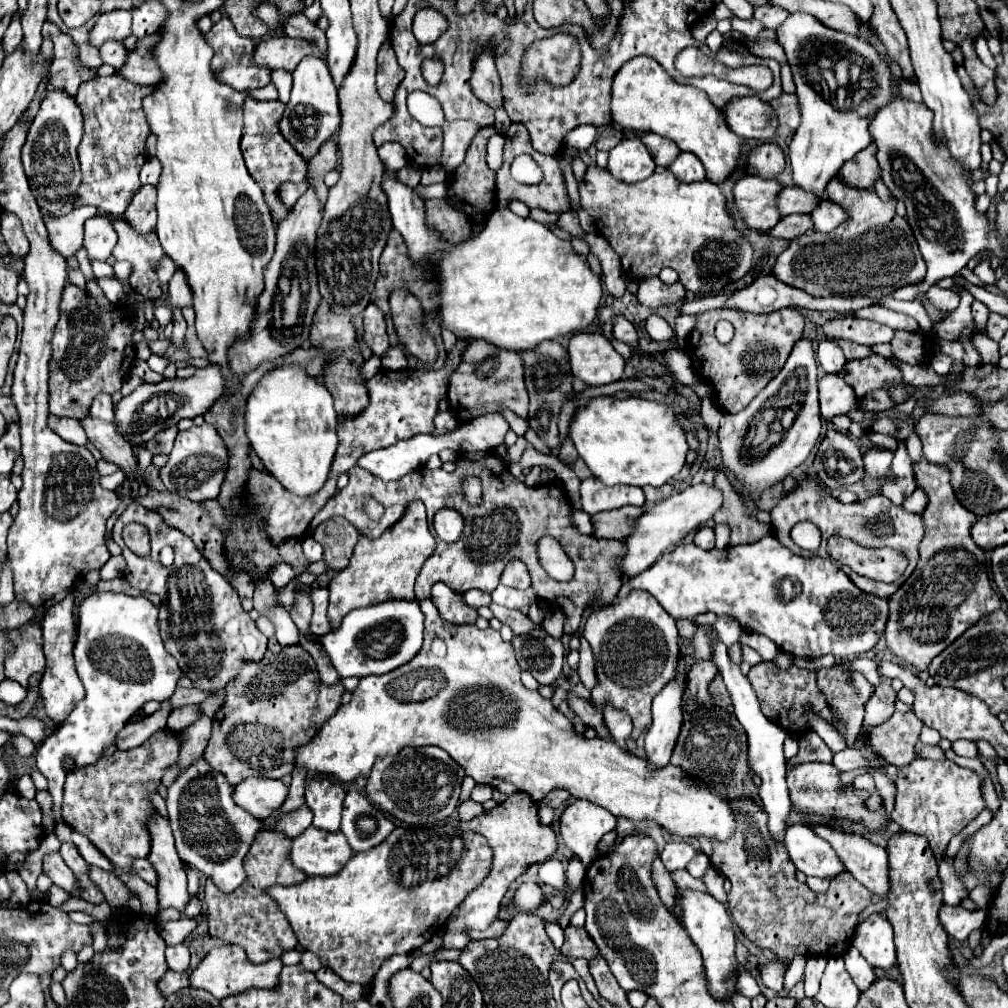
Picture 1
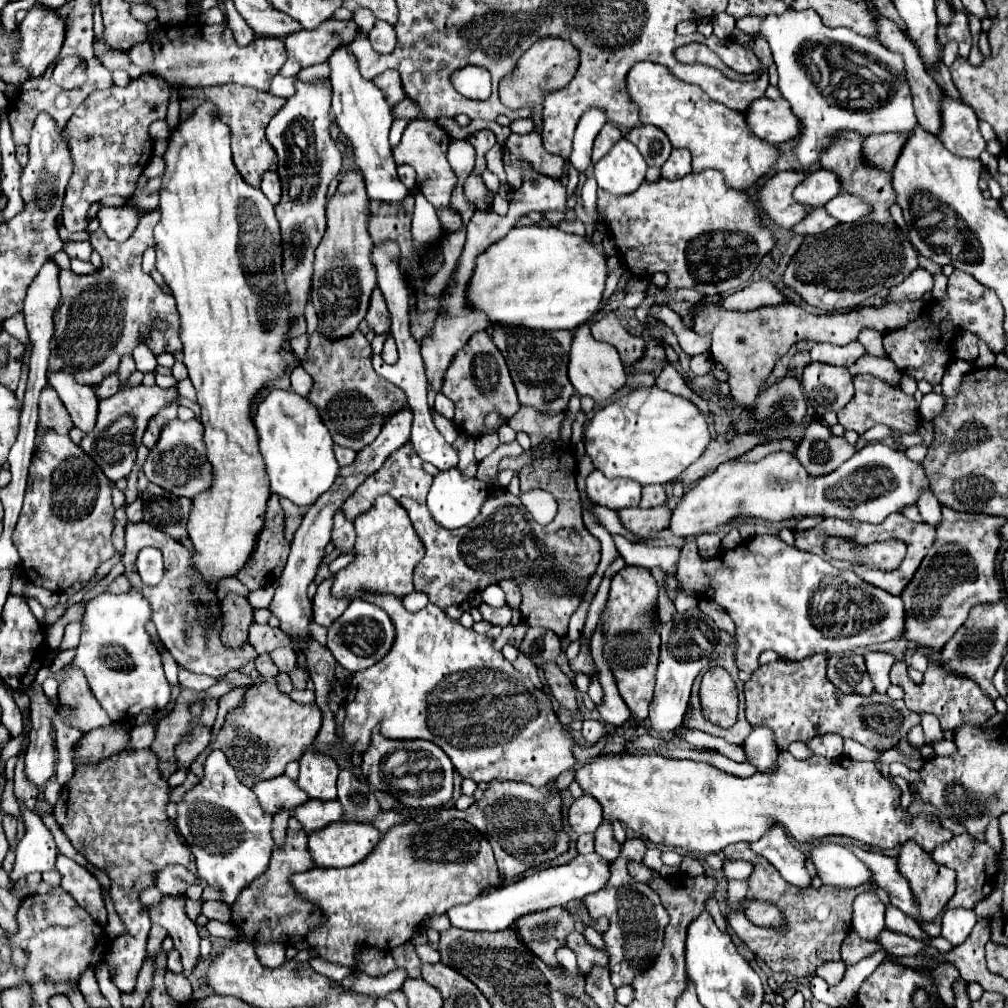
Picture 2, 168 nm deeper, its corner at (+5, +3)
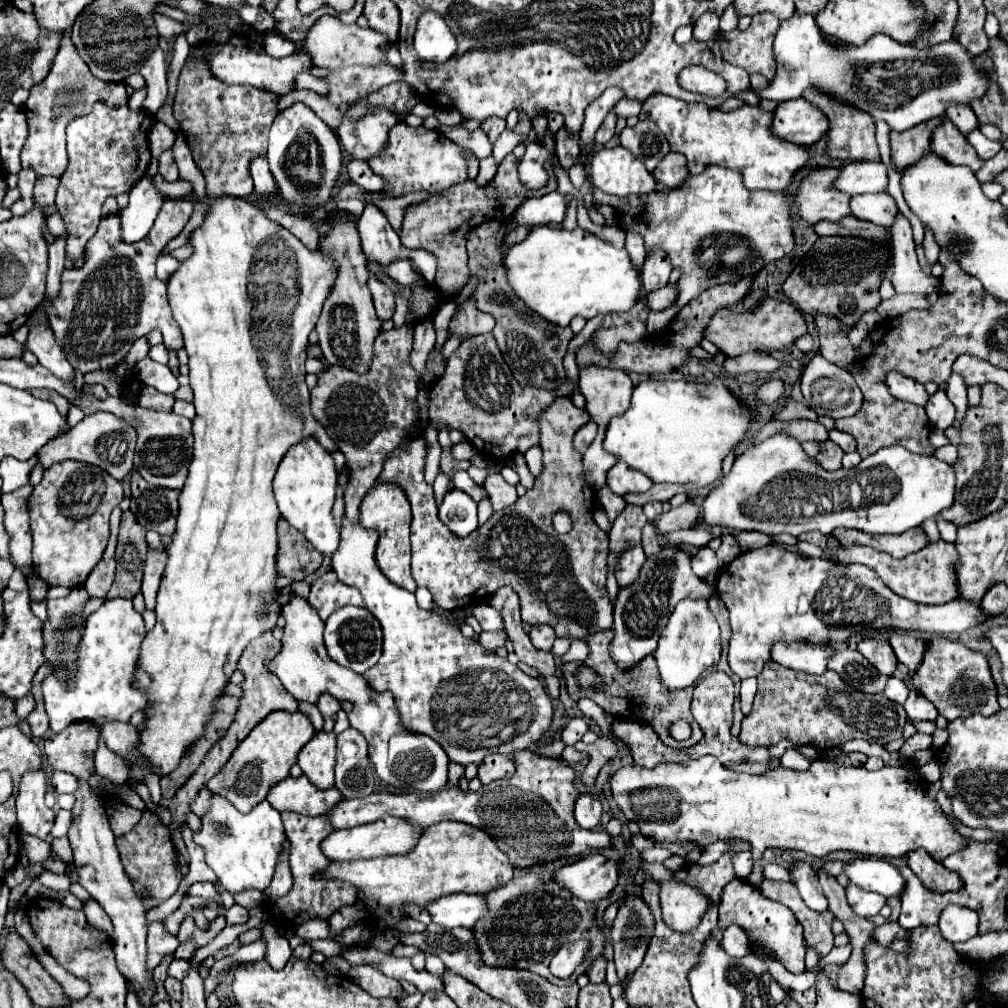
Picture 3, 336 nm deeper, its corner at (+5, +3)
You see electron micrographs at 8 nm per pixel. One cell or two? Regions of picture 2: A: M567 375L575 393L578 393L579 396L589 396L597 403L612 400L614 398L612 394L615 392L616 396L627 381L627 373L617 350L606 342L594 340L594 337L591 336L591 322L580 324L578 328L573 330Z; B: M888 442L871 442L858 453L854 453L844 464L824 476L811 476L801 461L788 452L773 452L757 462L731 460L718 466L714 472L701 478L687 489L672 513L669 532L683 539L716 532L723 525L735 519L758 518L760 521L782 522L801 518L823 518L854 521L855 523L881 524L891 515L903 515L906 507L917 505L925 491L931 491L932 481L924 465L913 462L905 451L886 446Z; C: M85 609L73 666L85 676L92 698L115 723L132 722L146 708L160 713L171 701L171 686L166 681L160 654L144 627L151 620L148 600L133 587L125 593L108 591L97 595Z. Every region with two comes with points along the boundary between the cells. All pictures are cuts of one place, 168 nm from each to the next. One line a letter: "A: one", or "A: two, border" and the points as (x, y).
A: one
B: one
C: one

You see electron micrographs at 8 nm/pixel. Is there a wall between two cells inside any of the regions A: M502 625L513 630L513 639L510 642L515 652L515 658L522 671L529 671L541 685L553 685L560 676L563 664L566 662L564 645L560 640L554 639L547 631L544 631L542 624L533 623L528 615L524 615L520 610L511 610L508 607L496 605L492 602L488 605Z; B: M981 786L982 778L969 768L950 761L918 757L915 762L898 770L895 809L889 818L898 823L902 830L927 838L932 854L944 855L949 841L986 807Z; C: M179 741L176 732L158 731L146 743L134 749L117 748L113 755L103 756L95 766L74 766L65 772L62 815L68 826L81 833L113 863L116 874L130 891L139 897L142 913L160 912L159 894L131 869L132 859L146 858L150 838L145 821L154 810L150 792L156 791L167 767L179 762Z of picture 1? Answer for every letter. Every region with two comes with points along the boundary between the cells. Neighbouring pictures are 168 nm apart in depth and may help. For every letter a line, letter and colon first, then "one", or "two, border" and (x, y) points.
A: two, border (541, 628), (539, 627), (525, 634), (514, 636)
B: one
C: one

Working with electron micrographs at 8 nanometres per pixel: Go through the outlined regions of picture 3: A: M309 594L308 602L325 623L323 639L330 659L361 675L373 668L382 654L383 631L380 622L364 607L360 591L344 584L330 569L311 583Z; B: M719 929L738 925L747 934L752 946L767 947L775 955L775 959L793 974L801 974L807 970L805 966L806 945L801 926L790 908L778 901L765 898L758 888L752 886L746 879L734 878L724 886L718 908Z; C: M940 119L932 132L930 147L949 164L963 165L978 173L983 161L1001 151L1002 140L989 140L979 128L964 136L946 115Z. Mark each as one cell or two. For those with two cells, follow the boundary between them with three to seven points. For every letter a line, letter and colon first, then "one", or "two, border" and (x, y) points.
A: two, border (363, 607), (351, 604), (340, 607), (324, 622)
B: one
C: two, border (966, 136), (969, 144), (982, 161)

